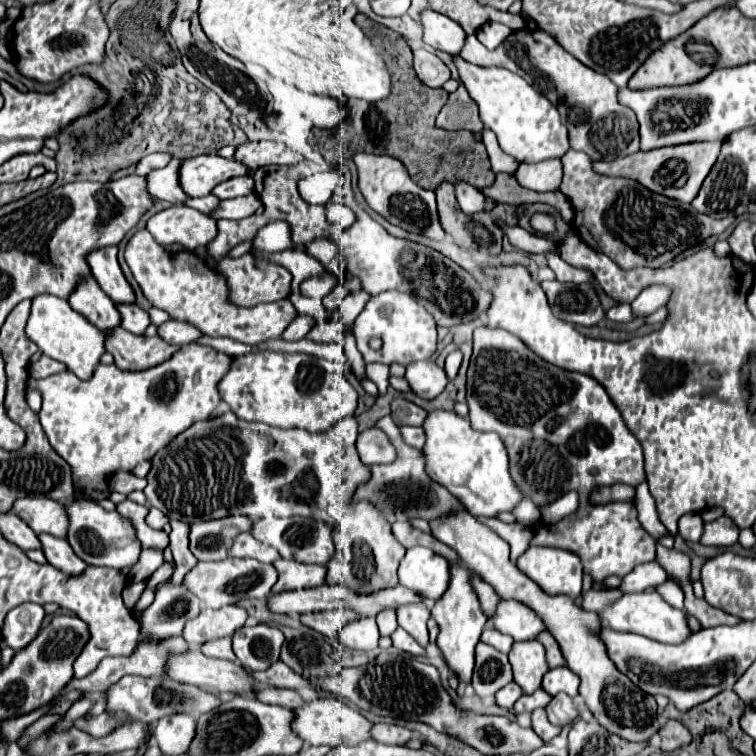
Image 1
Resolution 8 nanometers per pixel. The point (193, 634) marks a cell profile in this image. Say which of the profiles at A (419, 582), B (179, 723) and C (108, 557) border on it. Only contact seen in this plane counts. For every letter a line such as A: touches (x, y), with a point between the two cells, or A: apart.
A: apart
B: apart
C: apart

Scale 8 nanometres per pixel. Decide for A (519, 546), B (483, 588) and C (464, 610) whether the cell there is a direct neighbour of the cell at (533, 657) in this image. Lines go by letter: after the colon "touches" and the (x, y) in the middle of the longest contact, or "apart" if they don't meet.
A: apart
B: apart
C: apart

